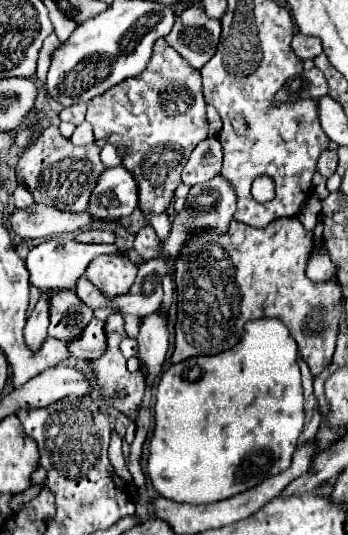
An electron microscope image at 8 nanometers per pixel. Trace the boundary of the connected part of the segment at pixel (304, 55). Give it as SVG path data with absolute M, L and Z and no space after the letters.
M296 34L292 40L292 50L302 60L314 60L322 54L322 42L318 42L318 38Z

